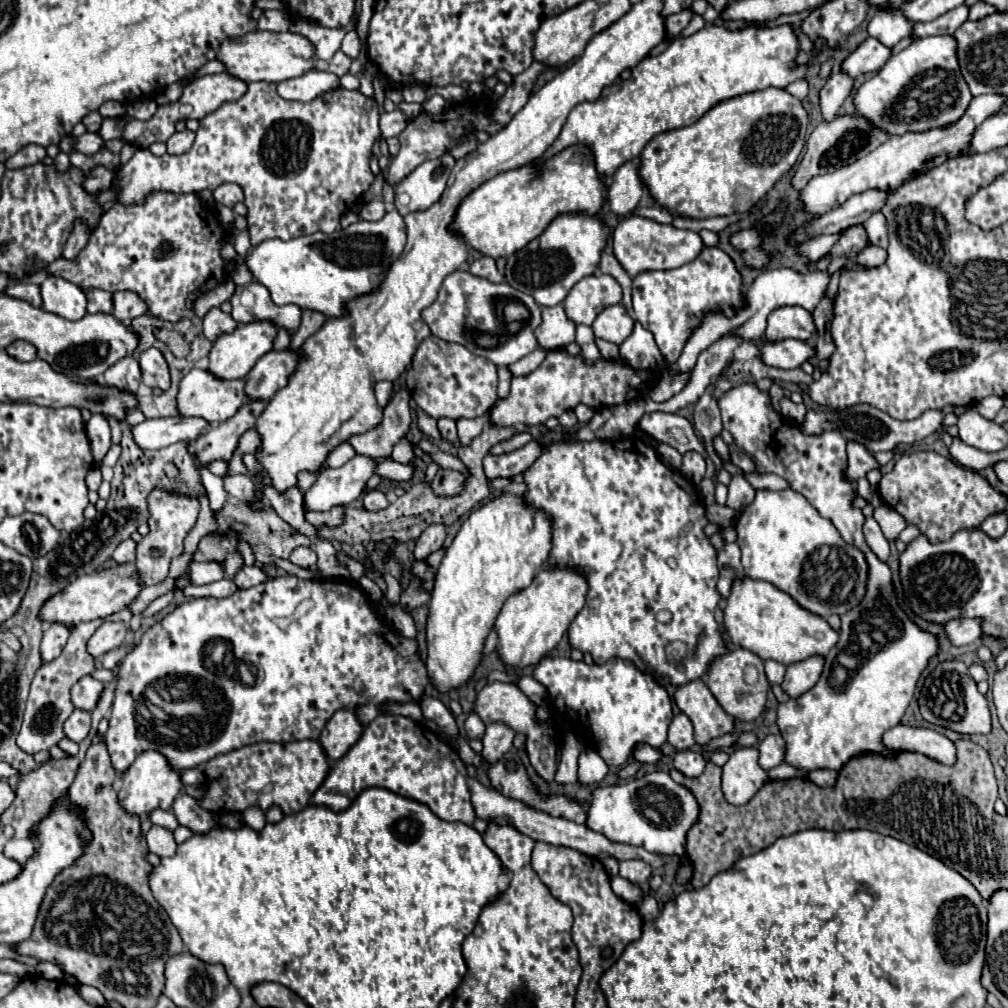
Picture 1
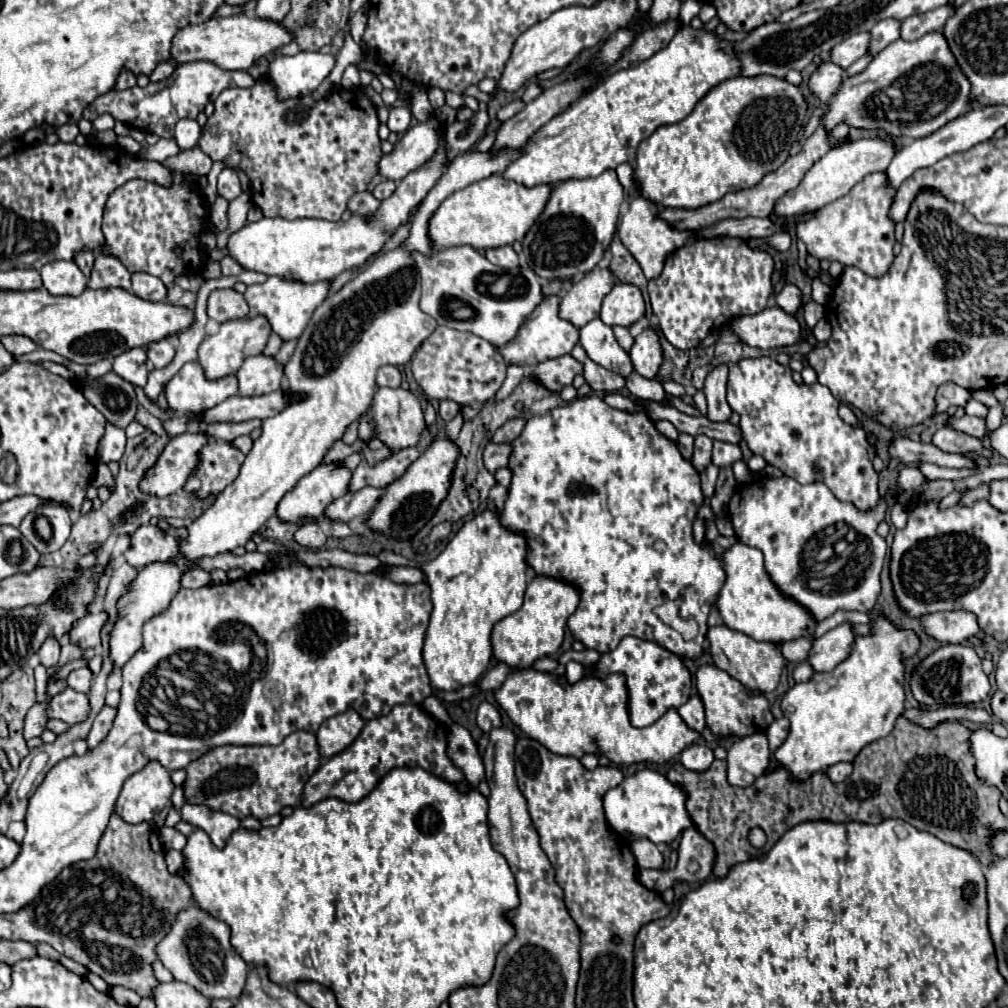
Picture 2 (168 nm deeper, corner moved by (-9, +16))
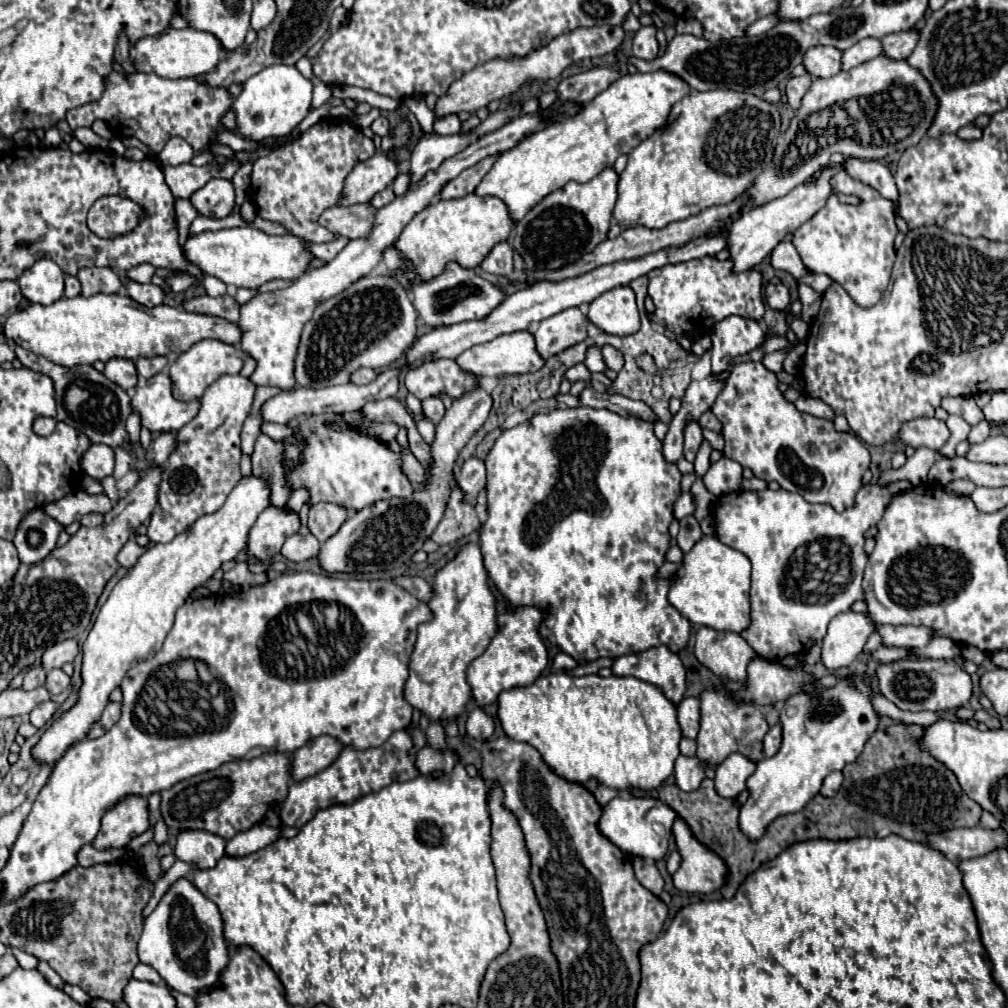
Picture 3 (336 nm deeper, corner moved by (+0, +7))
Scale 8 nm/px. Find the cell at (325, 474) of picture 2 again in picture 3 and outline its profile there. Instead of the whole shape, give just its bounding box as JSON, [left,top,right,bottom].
[246,507,300,563]

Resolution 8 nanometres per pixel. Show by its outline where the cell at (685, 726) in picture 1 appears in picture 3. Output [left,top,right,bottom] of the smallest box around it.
[678,697,700,739]

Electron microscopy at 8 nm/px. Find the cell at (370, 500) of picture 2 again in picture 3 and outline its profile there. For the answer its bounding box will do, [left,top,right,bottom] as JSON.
[308,503,348,543]

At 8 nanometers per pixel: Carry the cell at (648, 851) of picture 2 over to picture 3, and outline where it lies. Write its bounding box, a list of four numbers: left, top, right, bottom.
[634,857,664,895]

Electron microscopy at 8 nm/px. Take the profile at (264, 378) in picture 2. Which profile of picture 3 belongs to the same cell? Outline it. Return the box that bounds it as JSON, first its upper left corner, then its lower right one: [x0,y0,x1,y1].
[148,375,256,543]

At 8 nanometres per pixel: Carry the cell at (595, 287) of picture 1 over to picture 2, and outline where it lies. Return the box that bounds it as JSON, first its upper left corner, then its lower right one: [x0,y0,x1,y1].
[561,268,615,328]

